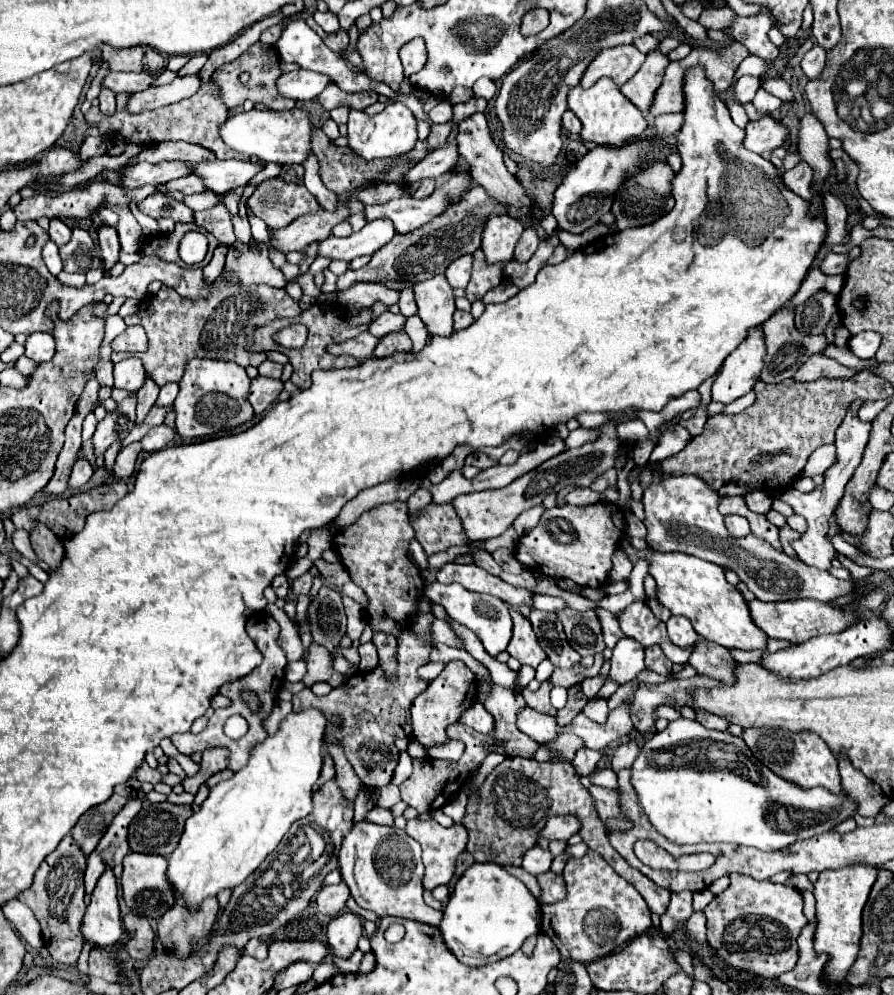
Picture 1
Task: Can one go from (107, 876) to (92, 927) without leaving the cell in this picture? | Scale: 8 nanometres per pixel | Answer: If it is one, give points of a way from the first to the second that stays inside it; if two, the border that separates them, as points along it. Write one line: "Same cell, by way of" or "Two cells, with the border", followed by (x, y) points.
Same cell, by way of (102, 902)

